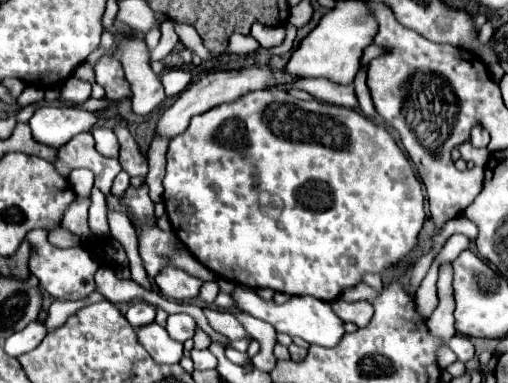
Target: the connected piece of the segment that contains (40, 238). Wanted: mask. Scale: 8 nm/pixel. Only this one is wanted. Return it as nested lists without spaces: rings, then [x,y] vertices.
[[[42,228],[30,230],[26,240],[34,246],[34,254],[30,256],[30,272],[40,280],[40,286],[56,300],[80,300],[94,292],[94,274],[100,268],[94,262],[84,246],[78,248],[54,248],[47,240],[48,232]]]

